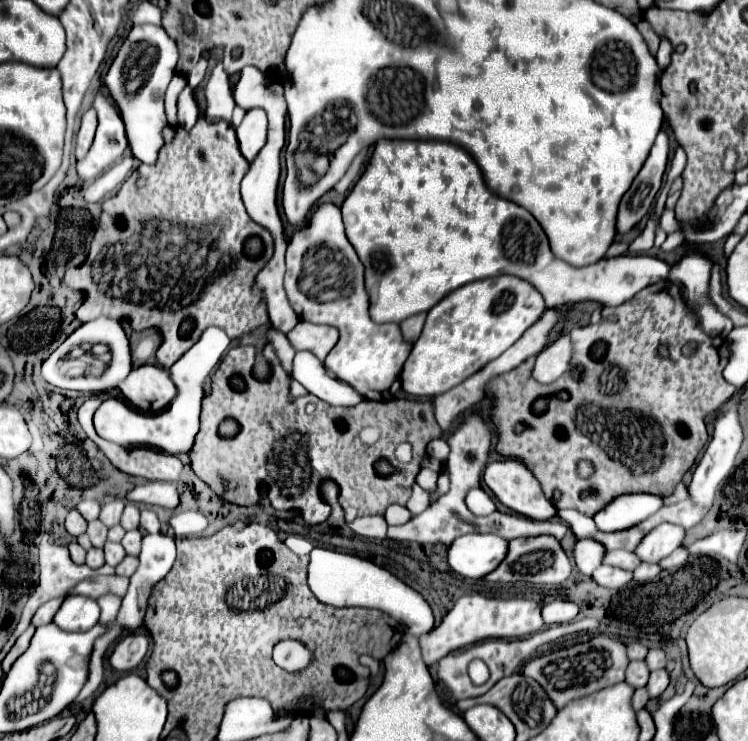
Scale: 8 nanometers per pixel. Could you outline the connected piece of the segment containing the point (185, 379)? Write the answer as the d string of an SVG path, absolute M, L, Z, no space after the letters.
M208 328L200 340L175 362L169 373L172 382L178 390L178 394L172 400L172 404L158 412L158 414L142 414L134 408L130 408L126 402L118 398L108 398L100 404L100 408L94 414L94 428L96 432L120 446L152 446L168 454L184 454L194 446L194 438L200 430L200 410L204 400L204 382L224 356L226 348L230 344L230 338L220 328Z

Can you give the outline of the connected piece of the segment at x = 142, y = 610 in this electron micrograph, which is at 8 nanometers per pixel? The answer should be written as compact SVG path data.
M148 534L142 538L142 552L140 552L140 566L138 570L130 576L130 586L128 586L128 594L122 600L120 612L118 612L118 628L120 630L128 630L134 632L144 624L144 616L148 610L148 598L152 594L152 588L170 572L174 560L176 560L176 546L174 546L174 538L172 536L164 536L164 534Z

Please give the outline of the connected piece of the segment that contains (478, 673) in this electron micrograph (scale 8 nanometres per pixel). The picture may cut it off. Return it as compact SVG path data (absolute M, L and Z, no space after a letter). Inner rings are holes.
M472 660L472 664L468 666L468 674L470 674L474 684L484 684L490 676L490 672L482 660Z

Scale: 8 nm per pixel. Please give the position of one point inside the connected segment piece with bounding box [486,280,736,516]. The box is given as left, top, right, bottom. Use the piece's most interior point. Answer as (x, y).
(638, 416)

